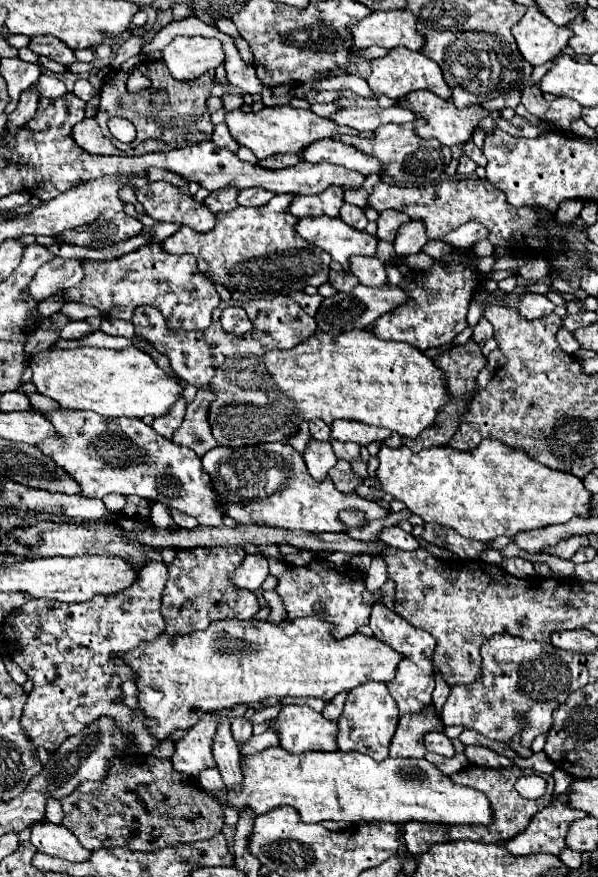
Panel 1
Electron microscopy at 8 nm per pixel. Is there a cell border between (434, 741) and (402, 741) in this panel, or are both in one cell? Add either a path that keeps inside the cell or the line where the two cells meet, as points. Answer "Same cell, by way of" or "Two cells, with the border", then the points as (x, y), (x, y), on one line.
Two cells, with the border (428, 751), (424, 743), (425, 734), (434, 731), (443, 732)

